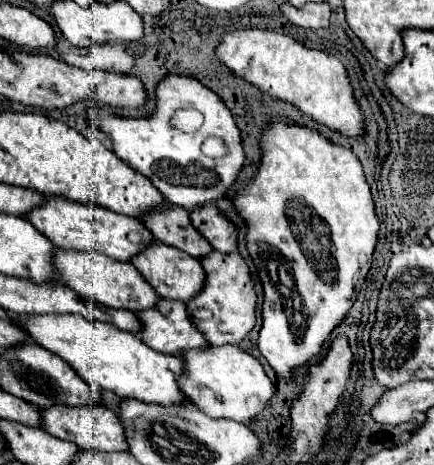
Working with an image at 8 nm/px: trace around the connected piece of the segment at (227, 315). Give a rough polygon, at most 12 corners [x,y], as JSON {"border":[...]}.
{"border":[[239,252],[199,258],[205,284],[187,308],[209,308],[195,328],[213,346],[255,326],[257,296]]}

